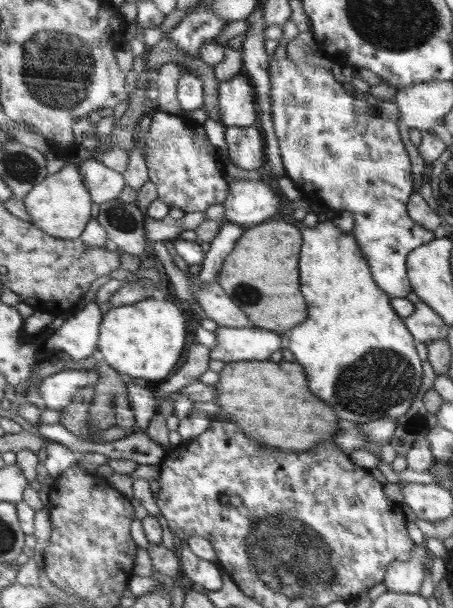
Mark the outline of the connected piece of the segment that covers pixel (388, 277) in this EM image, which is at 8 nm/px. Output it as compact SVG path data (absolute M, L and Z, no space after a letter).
M271 56L267 71L271 81L272 125L286 176L299 189L305 201L311 204L325 203L331 211L351 212L354 218L352 234L368 259L375 284L392 298L406 298L409 293L413 293L413 286L407 278L405 259L414 249L433 241L435 232L417 224L407 213L407 202L413 193L413 175L411 159L407 161L407 151L399 137L397 125L390 120L373 117L370 103L357 101L354 95L349 95L341 83L333 79L327 67L323 69L303 60L291 60L288 57L274 59Z

